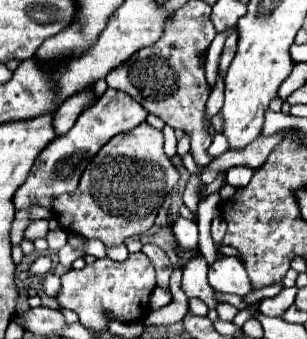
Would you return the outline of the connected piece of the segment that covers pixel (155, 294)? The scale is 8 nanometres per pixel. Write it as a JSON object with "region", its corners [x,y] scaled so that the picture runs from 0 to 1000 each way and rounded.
{"region":[[[511,844],[505,855],[498,855],[482,909],[492,917],[508,917],[531,903],[544,903],[557,891],[557,861],[544,855],[544,850],[524,850],[524,844]]]}

